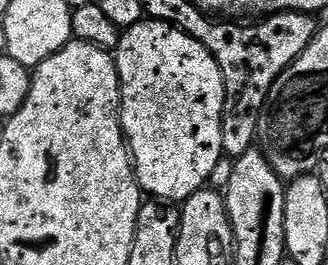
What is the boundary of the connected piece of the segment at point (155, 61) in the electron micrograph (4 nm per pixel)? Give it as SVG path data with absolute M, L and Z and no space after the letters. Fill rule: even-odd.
M144 18L120 35L113 55L123 99L119 117L140 188L148 197L160 202L188 200L208 183L213 168L225 156L221 142L225 82L213 54L175 25Z

